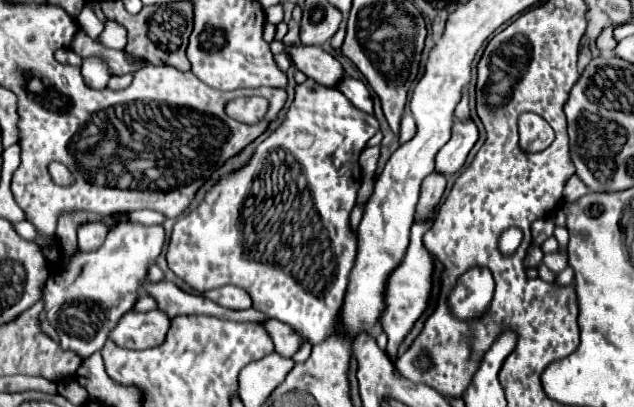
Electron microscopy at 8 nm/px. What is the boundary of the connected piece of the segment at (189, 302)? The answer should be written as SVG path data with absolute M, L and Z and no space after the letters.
M160 281L160 283L144 283L144 291L150 293L158 301L158 309L166 311L170 317L172 315L212 315L218 319L230 319L230 321L248 321L248 323L258 323L262 325L268 315L256 311L256 309L246 309L246 311L232 311L216 305L214 301L206 299L204 295L192 295L182 291L178 285L170 281Z

